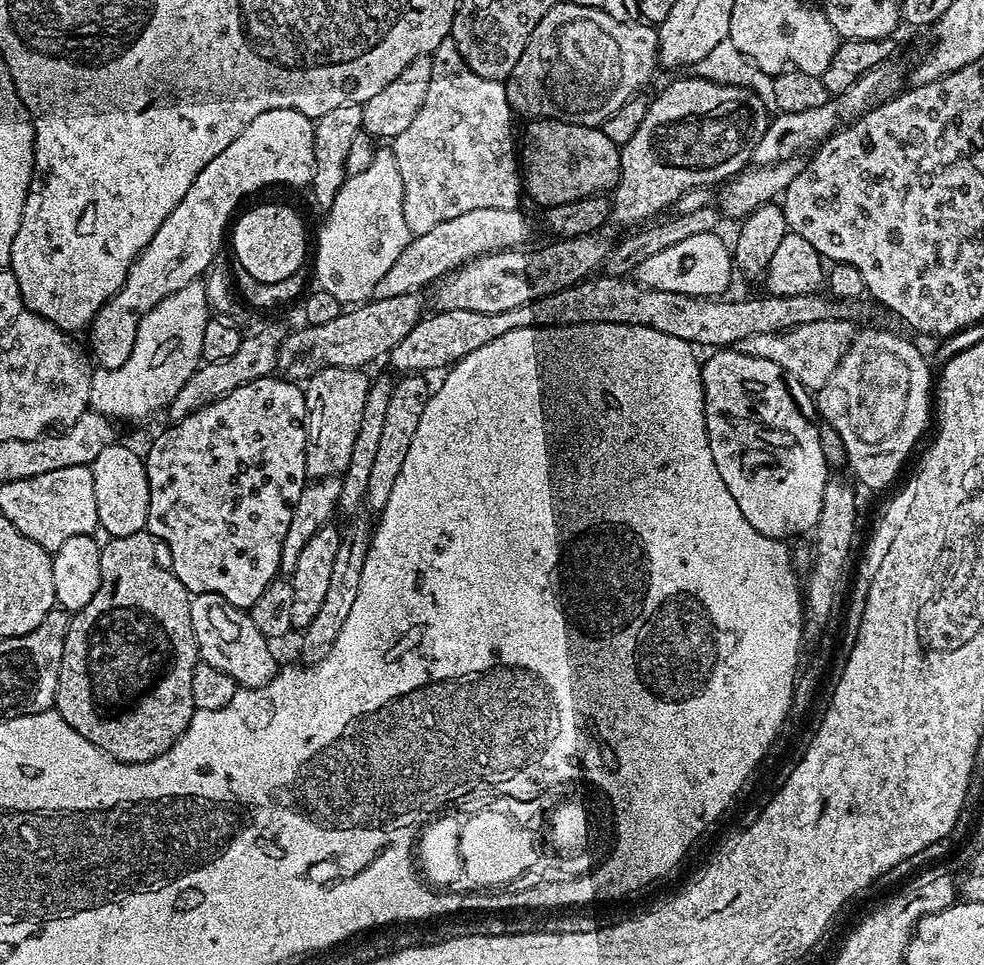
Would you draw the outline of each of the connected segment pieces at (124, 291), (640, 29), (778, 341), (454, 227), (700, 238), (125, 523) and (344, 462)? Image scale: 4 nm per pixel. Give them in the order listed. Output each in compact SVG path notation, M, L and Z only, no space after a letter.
M266 110L266 114L258 114L258 118L251 120L242 134L238 134L238 138L234 138L234 142L222 150L222 154L210 158L210 162L202 166L194 182L190 182L190 190L182 194L178 206L174 206L166 222L158 226L158 234L150 238L138 259L130 266L122 287L92 319L91 355L94 360L96 355L95 363L100 363L101 369L120 368L122 362L126 362L136 337L138 314L147 312L164 296L199 281L205 275L211 259L222 251L220 243L223 240L225 243L230 221L247 196L263 188L272 188L275 184L304 189L311 185L314 174L314 132L313 117L298 110Z
M561 2L540 19L538 26L518 58L518 66L506 81L508 100L517 113L525 112L528 118L564 120L568 124L585 124L588 128L603 125L628 99L637 95L640 88L658 68L660 33L647 22L629 22L610 18L602 10L590 10L590 6L578 6L574 2Z
M820 318L813 324L801 322L789 331L751 336L743 342L742 348L753 357L781 365L785 373L791 374L805 390L818 390L826 386L830 374L840 365L840 359L848 351L848 345L854 336L852 326L847 320Z
M515 208L470 210L466 214L458 214L458 218L438 222L438 226L430 226L430 230L413 235L412 241L404 244L402 254L398 254L394 266L390 266L390 270L386 270L386 274L382 274L377 282L375 299L394 298L398 294L423 289L422 286L431 280L442 275L445 277L451 270L475 256L495 250L512 250L523 245L520 243L528 236L528 224L522 213L523 211Z
M716 232L696 234L643 261L634 271L636 283L644 288L672 291L682 296L716 298L728 288L734 273L734 261L729 245L719 240Z
M120 443L107 444L94 465L98 525L105 528L108 534L145 531L146 509L150 506L150 486L146 483L141 453Z
M320 366L304 388L306 402L306 470L312 480L343 473L350 462L354 440L361 425L369 384L369 373L359 368Z

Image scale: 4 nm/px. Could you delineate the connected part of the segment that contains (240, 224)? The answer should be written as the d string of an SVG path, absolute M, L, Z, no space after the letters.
M256 204L247 208L235 217L230 228L230 252L238 267L258 278L258 282L282 282L282 278L301 271L305 267L304 255L310 252L310 236L308 240L304 233L303 218L288 204Z

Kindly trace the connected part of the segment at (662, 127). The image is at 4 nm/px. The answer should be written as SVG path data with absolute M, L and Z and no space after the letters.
M691 78L692 80L676 80L673 84L668 84L654 99L649 103L646 110L646 118L642 118L642 126L638 126L634 138L630 138L630 142L626 142L620 148L620 178L615 185L614 193L610 200L610 220L614 224L636 224L632 226L640 226L645 222L651 221L653 218L659 217L659 212L663 208L671 209L675 205L676 200L682 194L689 192L691 188L703 188L705 186L719 185L721 182L727 182L740 175L753 163L752 155L755 147L758 146L759 140L762 138L768 123L770 121L770 113L768 114L765 101L756 96L748 88L739 88L733 84L715 84L713 80L705 80L703 78Z

